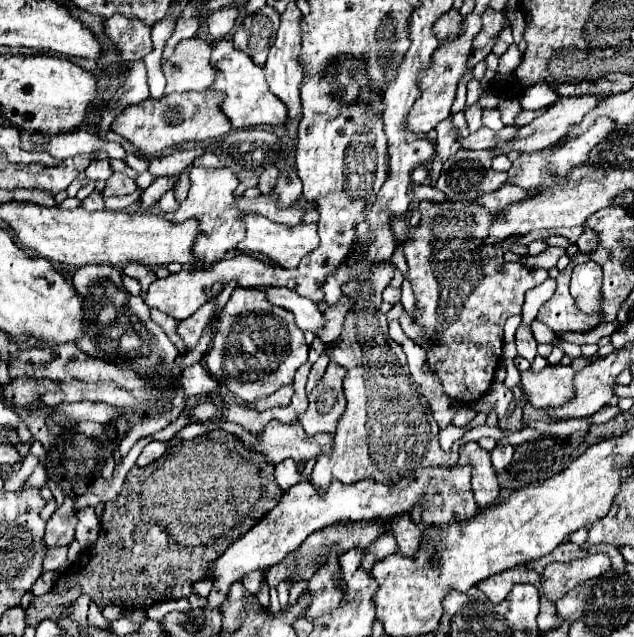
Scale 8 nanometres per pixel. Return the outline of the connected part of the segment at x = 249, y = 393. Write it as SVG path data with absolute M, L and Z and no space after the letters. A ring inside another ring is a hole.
M236 288L214 324L214 346L210 346L204 356L206 370L214 380L228 382L228 390L248 404L256 402L260 396L266 396L284 384L292 384L296 368L308 360L308 344L304 342L304 334L298 332L294 314L270 304L266 292L260 288Z

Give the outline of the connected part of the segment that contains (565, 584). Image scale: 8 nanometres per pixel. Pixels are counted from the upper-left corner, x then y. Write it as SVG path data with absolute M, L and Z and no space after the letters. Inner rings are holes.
M588 554L586 558L572 560L568 564L554 562L546 566L542 574L542 592L554 604L562 596L566 596L574 586L602 574L608 566L610 560L606 554Z

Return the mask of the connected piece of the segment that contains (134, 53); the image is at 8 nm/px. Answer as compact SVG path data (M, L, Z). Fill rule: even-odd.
M114 14L104 22L104 30L120 48L126 62L134 62L152 52L152 26L148 26L140 18Z

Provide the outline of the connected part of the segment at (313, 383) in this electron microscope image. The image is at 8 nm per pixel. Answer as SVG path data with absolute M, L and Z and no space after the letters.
M322 356L322 358L312 366L312 372L310 372L308 382L306 382L306 394L310 394L310 392L318 386L318 382L320 382L322 376L324 376L324 370L326 370L328 362L330 362L330 358L328 358L328 356Z

